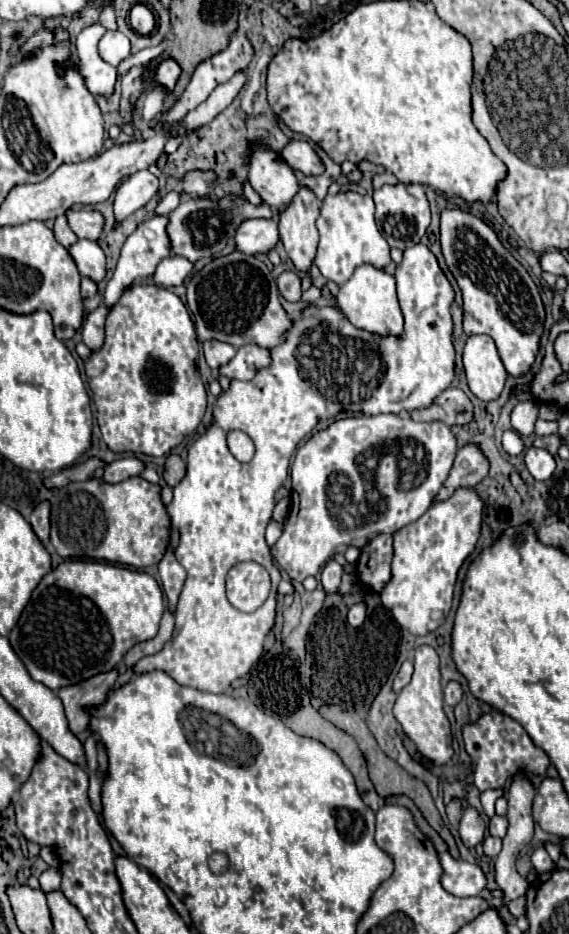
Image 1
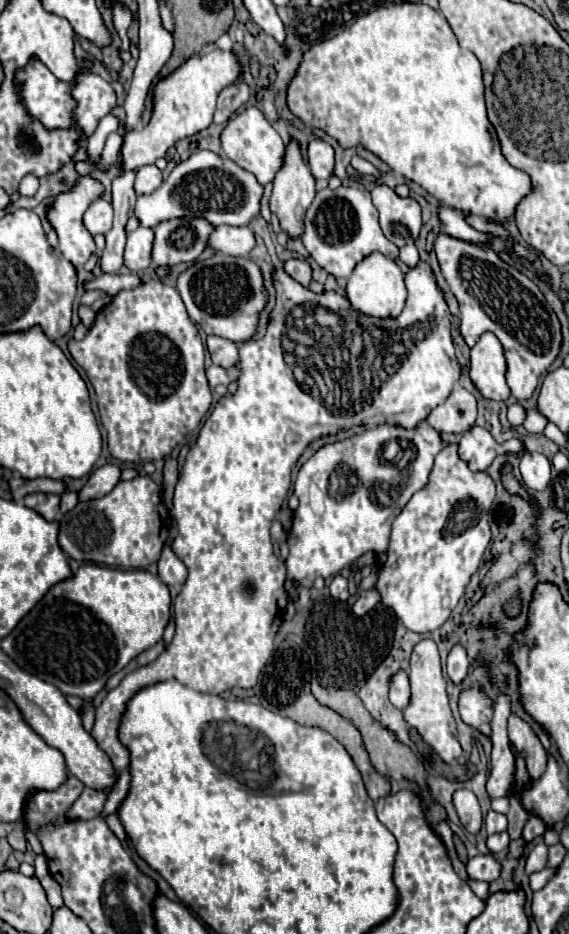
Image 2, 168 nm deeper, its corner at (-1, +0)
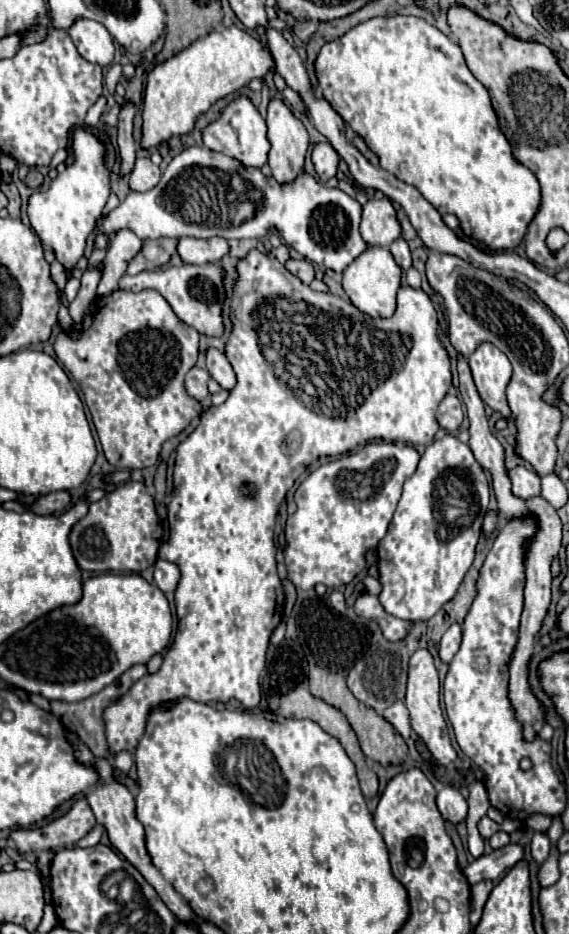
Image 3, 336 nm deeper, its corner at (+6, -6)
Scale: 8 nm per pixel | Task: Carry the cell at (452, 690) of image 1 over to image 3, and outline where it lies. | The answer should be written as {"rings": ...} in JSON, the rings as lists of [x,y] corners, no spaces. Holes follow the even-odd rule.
{"rings":[[[453,624],[441,638],[441,648],[439,648],[439,656],[443,662],[451,662],[451,658],[457,654],[461,646],[461,626]]]}

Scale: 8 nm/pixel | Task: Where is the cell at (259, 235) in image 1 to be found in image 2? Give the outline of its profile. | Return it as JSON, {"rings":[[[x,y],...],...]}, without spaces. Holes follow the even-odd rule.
{"rings":[[[218,226],[210,234],[210,246],[228,256],[248,256],[256,246],[256,238],[248,226]]]}

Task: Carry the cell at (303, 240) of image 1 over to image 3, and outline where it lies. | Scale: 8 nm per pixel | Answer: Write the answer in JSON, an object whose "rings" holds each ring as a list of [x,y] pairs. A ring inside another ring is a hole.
{"rings":[[[273,98],[267,106],[267,138],[271,142],[269,166],[273,178],[289,182],[299,176],[309,146],[309,134],[283,100]]]}

